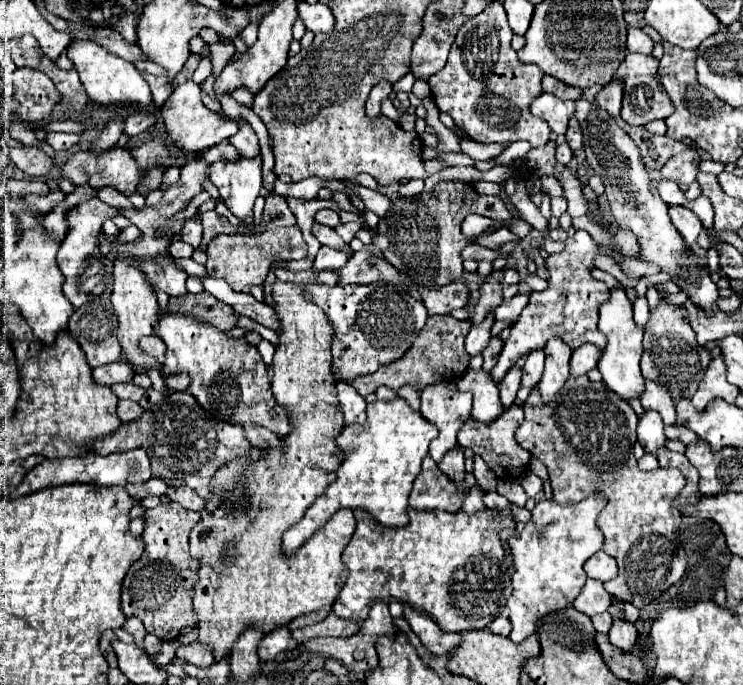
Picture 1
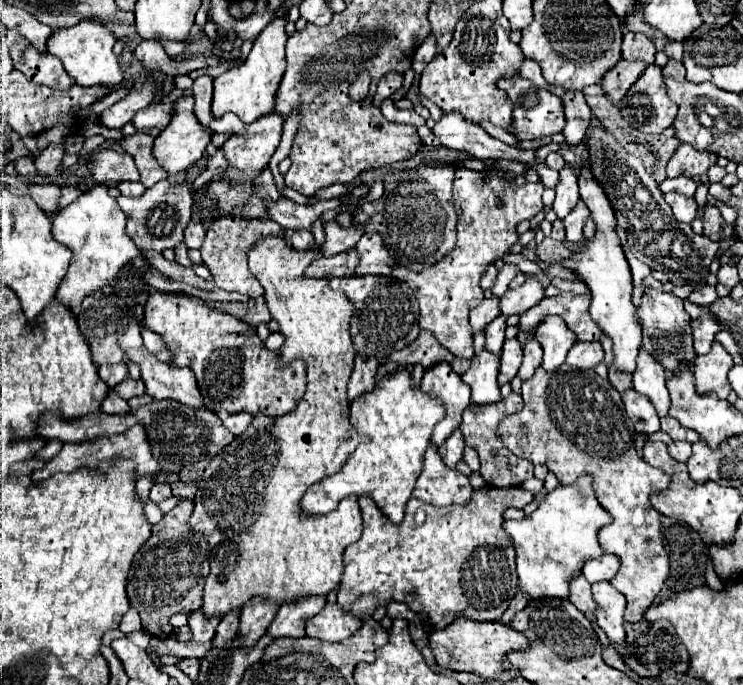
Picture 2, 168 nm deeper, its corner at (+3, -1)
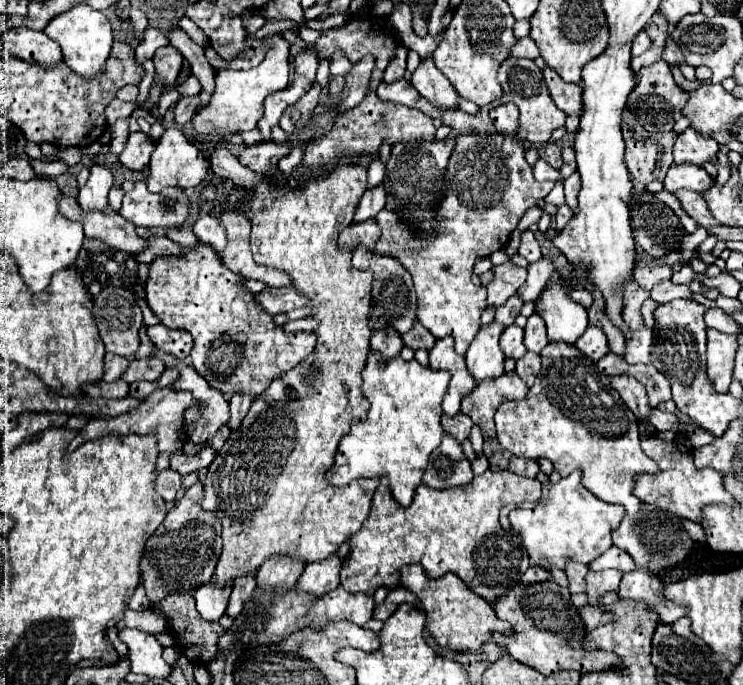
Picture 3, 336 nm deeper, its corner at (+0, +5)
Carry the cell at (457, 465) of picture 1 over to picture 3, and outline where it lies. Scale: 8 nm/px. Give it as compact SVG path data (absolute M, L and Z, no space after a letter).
M460 412L460 416L442 416L442 426L444 426L444 430L448 434L456 436L458 442L462 442L462 440L466 440L470 436L470 428L474 424L472 424L472 420L468 416L464 416Z

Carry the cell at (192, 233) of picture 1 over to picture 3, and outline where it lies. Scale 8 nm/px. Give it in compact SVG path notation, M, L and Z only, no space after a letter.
M204 216L194 224L194 234L198 236L200 242L210 244L216 250L222 250L226 246L226 232L224 226L220 224L218 218L214 216Z

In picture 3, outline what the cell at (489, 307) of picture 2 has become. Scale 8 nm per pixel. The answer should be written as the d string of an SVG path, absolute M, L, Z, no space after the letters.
M512 262L500 264L500 266L492 266L494 278L490 280L488 288L488 306L502 306L512 294L518 292L518 288L524 284L526 280L526 268L520 268Z

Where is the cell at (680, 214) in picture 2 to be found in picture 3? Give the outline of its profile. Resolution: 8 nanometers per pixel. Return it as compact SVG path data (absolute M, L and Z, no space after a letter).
M672 164L666 178L664 190L676 192L680 188L690 188L696 192L706 192L712 186L712 178L700 166L694 164Z

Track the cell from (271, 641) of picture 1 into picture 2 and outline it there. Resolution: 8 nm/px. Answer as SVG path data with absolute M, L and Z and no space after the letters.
M305 598L295 604L285 604L279 608L271 626L267 628L269 638L299 638L305 636L305 622L321 612L325 606L325 598Z

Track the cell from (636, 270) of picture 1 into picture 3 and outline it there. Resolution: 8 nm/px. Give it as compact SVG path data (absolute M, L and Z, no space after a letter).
M699 225L693 234L683 237L680 249L682 258L679 263L672 265L674 273L679 271L682 266L689 263L697 247L708 237L708 235L706 229Z

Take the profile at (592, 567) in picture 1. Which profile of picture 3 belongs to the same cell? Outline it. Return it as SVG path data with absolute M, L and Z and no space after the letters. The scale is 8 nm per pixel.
M612 546L610 550L606 550L600 558L596 558L590 568L592 570L606 570L606 568L616 568L620 572L630 572L634 570L634 560L630 558L630 554L626 554L624 550L620 550L618 546Z

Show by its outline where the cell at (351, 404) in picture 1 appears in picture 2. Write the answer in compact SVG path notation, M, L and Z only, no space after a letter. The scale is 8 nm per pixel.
M357 358L355 360L355 368L349 380L349 404L355 402L355 398L359 398L361 394L373 390L373 382L375 382L375 372L377 372L377 364L379 360L375 358Z

